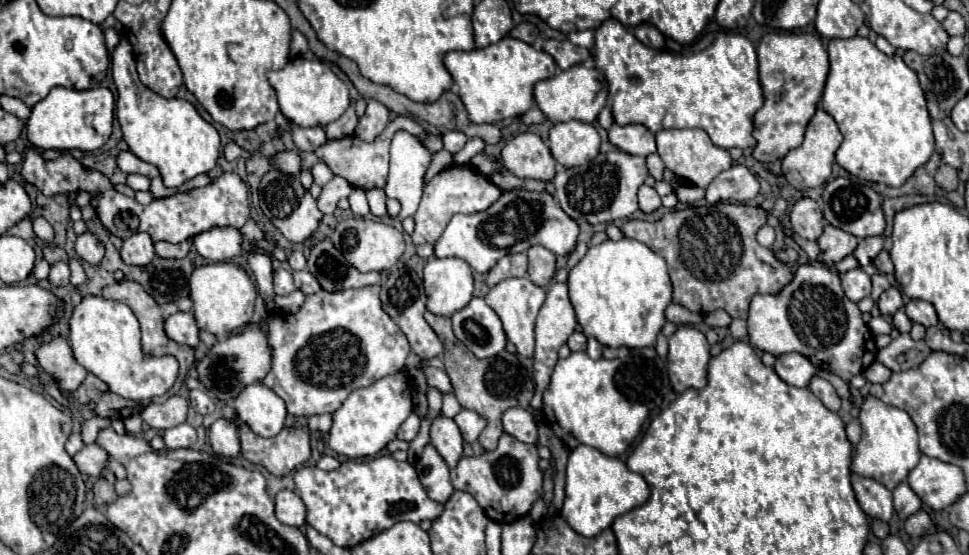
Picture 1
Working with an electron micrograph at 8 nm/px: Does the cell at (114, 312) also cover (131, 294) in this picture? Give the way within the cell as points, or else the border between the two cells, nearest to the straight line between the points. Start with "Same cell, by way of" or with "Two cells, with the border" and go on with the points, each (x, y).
Two cells, with the border (102, 294), (105, 299), (120, 301), (133, 311), (140, 323), (141, 347), (146, 356), (162, 357), (172, 355), (178, 361)

